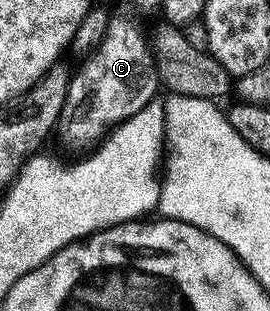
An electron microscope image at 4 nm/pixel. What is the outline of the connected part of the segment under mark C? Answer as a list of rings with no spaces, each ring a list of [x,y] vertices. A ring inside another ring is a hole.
[[[111,18],[106,24],[104,37],[98,40],[98,46],[90,52],[82,71],[74,71],[70,80],[70,88],[66,94],[66,104],[58,118],[56,139],[66,151],[71,151],[74,157],[89,153],[99,146],[100,140],[111,129],[123,123],[128,117],[140,113],[144,105],[155,102],[160,82],[155,71],[154,56],[148,48],[147,40],[138,33],[126,19]]]

